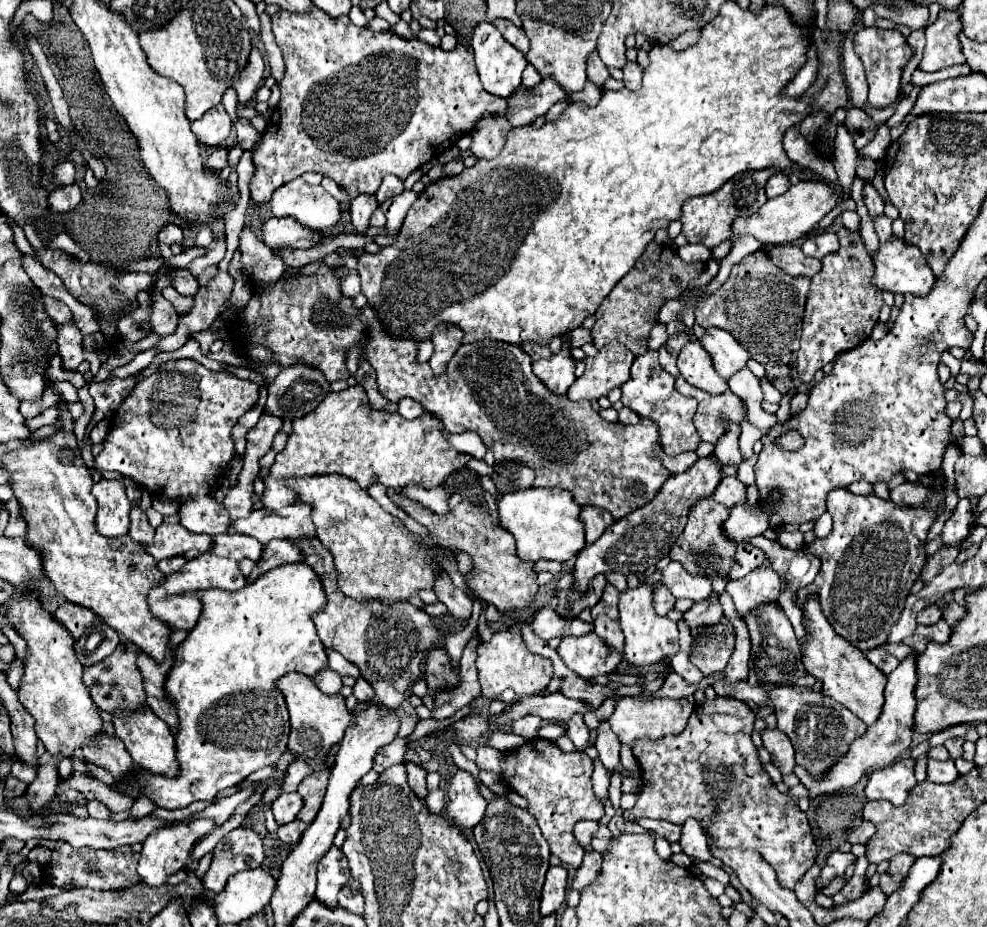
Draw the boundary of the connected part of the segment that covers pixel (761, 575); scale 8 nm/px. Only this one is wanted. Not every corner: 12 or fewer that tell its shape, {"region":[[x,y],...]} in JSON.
{"region":[[771,562],[727,590],[739,618],[777,602],[781,578]]}

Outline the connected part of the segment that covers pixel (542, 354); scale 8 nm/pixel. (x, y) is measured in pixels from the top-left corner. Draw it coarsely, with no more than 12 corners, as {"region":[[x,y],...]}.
{"region":[[521,344],[533,360],[551,356],[549,348],[539,344]]}

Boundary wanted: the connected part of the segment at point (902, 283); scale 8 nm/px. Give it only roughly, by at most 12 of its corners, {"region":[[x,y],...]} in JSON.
{"region":[[881,244],[873,284],[927,296],[935,276],[919,248]]}

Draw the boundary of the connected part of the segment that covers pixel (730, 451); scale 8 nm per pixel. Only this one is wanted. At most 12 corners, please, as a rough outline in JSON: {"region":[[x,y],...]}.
{"region":[[727,418],[725,436],[715,446],[721,464],[743,461],[738,438],[740,424]]}

